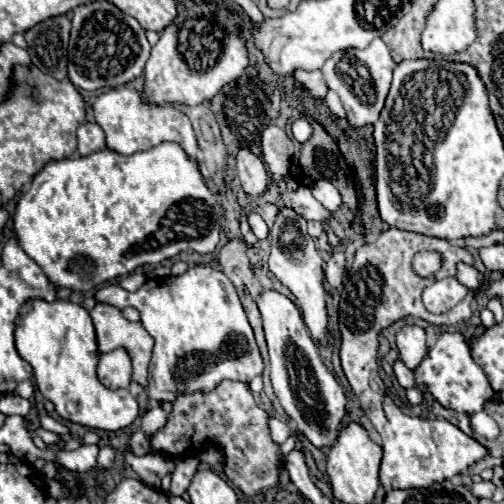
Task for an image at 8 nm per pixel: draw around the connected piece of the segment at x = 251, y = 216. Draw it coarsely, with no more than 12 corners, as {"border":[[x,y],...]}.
{"border":[[248,213],[252,233],[266,239],[268,227],[258,213]]}

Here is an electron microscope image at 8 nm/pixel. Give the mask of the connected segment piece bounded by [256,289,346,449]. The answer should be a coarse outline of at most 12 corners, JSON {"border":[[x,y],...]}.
{"border":[[262,289],[272,385],[314,447],[334,445],[346,395],[300,309]]}

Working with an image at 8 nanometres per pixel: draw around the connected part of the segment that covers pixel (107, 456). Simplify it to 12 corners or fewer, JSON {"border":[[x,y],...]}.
{"border":[[102,447],[98,455],[98,467],[104,471],[112,467],[116,449]]}

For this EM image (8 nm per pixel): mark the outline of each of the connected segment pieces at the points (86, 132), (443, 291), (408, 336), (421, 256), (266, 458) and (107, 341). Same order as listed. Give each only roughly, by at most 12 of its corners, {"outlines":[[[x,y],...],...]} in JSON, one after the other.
{"outlines":[[[96,123],[78,127],[80,155],[106,147],[104,133]],[[456,277],[428,285],[422,303],[428,311],[456,306],[468,289]],[[406,325],[396,335],[400,359],[416,369],[426,355],[426,331]],[[418,253],[414,271],[422,277],[432,277],[440,269],[438,253]],[[248,383],[182,393],[138,457],[194,457],[214,445],[252,497],[280,483],[284,455]],[[96,303],[90,317],[98,353],[118,347],[146,387],[152,335],[120,309]]]}

